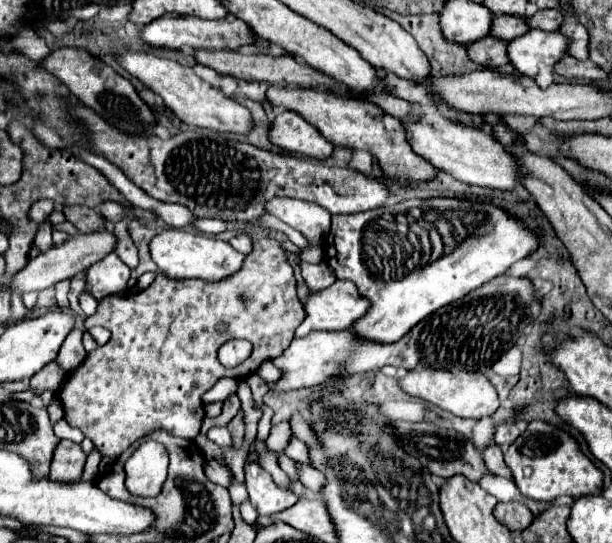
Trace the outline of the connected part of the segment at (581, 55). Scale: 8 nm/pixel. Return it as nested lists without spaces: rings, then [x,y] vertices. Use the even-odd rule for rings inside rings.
[[[567,18],[565,22],[563,22],[563,26],[561,26],[561,32],[567,32],[567,36],[569,36],[569,40],[571,40],[571,56],[575,56],[577,60],[585,60],[585,58],[589,58],[589,32],[587,32],[587,28],[581,24],[581,22],[577,22],[577,20],[571,20],[571,18]]]

